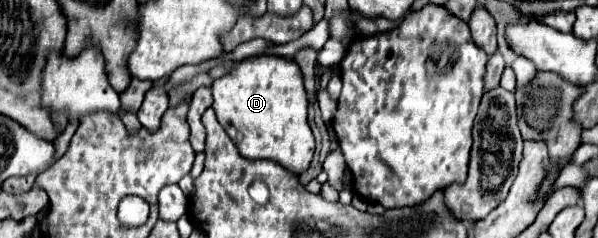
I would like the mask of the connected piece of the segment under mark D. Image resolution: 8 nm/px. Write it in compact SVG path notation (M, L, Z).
M268 55L248 57L226 77L214 81L212 95L216 119L236 143L242 157L280 163L294 175L300 175L310 167L314 135L306 121L306 89L300 67L294 61Z

